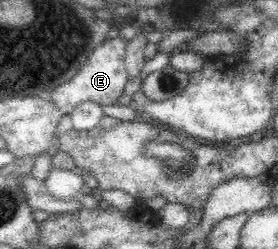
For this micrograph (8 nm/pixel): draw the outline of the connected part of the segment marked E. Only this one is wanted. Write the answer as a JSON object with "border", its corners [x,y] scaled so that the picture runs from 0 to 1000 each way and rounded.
{"border":[[[428,149],[374,161],[324,217],[313,253],[263,305],[241,333],[205,345],[187,369],[183,406],[201,414],[216,450],[248,462],[263,434],[291,410],[345,410],[356,422],[392,422],[432,414],[435,378],[460,329],[453,293],[450,233],[457,213],[457,173]]]}

